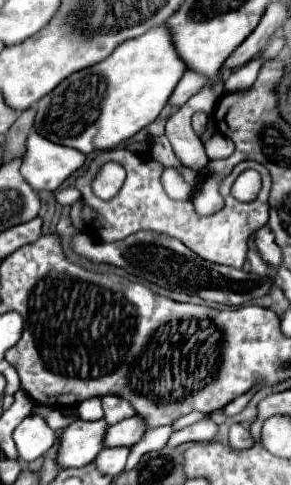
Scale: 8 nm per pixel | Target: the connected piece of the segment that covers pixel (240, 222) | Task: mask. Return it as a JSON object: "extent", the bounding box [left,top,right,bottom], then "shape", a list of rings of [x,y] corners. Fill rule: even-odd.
{"extent":[75,149,271,269],"shape":[[[127,149],[105,151],[93,159],[87,173],[75,181],[75,187],[81,191],[87,205],[91,205],[99,213],[99,219],[93,221],[93,229],[99,235],[99,239],[101,241],[119,241],[131,233],[137,233],[137,231],[155,231],[155,233],[171,235],[171,237],[183,241],[191,251],[195,251],[205,261],[241,269],[245,263],[245,257],[247,257],[249,235],[253,235],[257,229],[261,229],[269,219],[267,199],[269,199],[269,189],[271,189],[271,177],[269,177],[267,167],[263,167],[261,163],[255,163],[255,161],[239,163],[231,171],[231,175],[221,183],[221,191],[225,193],[225,209],[215,215],[209,215],[209,217],[199,215],[191,201],[175,201],[169,195],[165,195],[165,189],[161,185],[161,173],[163,173],[163,165],[159,161],[141,159],[139,155],[135,155]],[[107,161],[117,161],[127,169],[127,181],[125,181],[123,189],[119,191],[119,195],[111,201],[99,199],[91,189],[91,181],[97,177],[101,165],[105,165]],[[245,169],[255,169],[263,177],[263,191],[251,203],[241,203],[231,195],[231,185],[235,183],[237,175],[243,173]]]}

